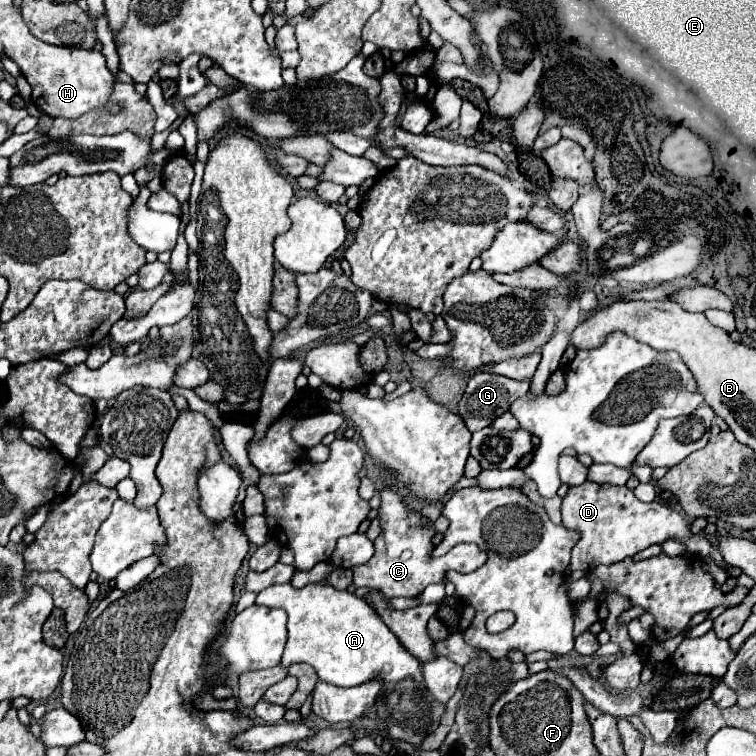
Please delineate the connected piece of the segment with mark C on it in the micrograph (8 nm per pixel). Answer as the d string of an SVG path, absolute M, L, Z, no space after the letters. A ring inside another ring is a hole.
M383 487L379 491L381 495L381 507L379 507L379 523L381 523L381 533L375 539L375 555L353 569L353 583L357 587L371 587L381 591L385 597L417 597L423 593L423 589L431 583L441 583L445 579L445 573L455 569L461 573L473 571L469 565L479 569L487 561L487 553L481 551L473 543L459 543L453 547L453 553L447 553L445 557L433 559L433 535L435 527L433 523L421 515L415 513L405 503L405 497L395 489L395 487Z

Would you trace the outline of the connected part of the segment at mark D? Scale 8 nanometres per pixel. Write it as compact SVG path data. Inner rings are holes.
M585 481L579 487L571 487L561 505L563 525L579 533L579 541L573 547L571 569L595 569L597 565L611 565L625 557L633 557L637 551L647 549L655 543L665 543L667 539L707 539L705 531L693 533L691 523L675 509L659 501L643 503L627 487L599 485Z

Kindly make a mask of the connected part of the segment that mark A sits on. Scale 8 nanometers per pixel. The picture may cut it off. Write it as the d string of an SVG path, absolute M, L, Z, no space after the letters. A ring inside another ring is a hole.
M325 581L309 583L301 589L291 583L275 583L257 593L255 605L279 607L287 611L289 619L285 653L281 659L283 667L293 663L309 663L319 673L321 681L337 687L355 687L373 677L381 677L385 683L379 703L385 707L375 709L375 713L379 725L387 729L391 739L419 745L437 729L445 705L437 705L433 697L429 697L423 685L419 661L407 653L397 637L393 637L365 599L359 599L349 591L339 591Z

